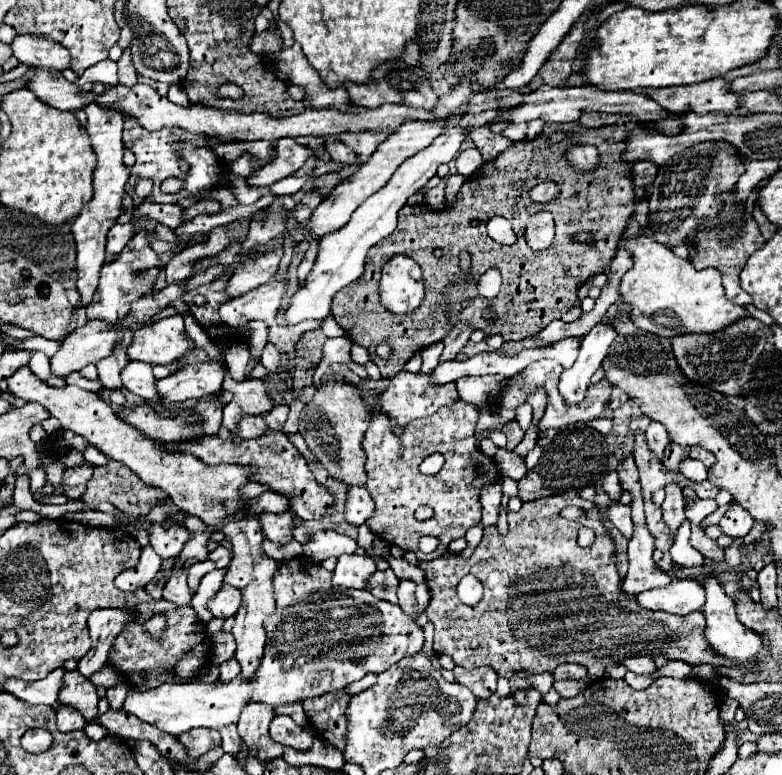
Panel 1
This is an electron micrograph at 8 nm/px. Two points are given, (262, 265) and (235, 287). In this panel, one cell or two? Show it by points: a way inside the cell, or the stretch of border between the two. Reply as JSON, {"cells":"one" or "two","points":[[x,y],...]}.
{"cells":"one","points":[[248,277]]}

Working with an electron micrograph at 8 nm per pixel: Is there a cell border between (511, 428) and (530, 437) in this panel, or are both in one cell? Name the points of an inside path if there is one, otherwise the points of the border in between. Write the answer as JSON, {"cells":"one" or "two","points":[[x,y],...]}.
{"cells":"two","points":[[513,451],[514,448],[517,448],[518,444],[520,444],[520,442],[522,441],[525,431]]}

